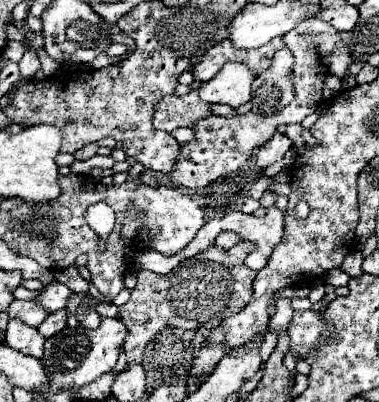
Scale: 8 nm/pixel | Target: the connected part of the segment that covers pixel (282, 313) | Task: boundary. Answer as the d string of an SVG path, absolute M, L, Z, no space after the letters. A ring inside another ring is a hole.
M278 299L276 301L276 313L270 317L270 323L268 323L268 329L272 333L276 333L278 329L288 329L290 321L292 321L292 315L294 315L294 309L292 309L292 303L290 299Z

